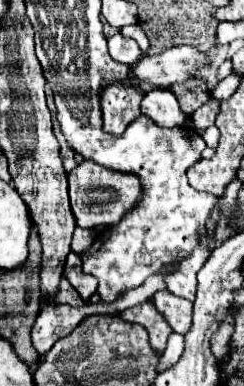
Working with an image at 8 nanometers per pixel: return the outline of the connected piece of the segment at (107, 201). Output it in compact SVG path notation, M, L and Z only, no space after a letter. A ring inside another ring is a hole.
M82 161L76 169L70 171L70 205L76 217L76 223L86 229L94 229L96 225L116 225L120 219L140 201L144 189L140 185L140 177L134 173L122 173L108 167L102 167L94 161Z

